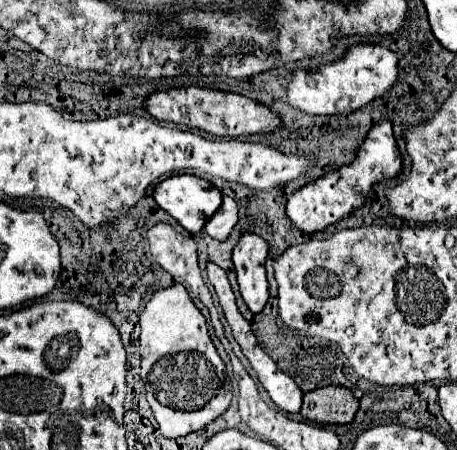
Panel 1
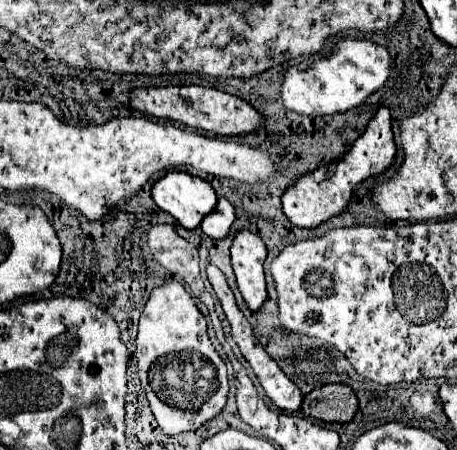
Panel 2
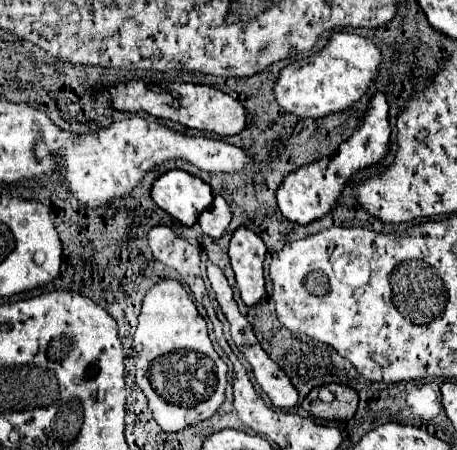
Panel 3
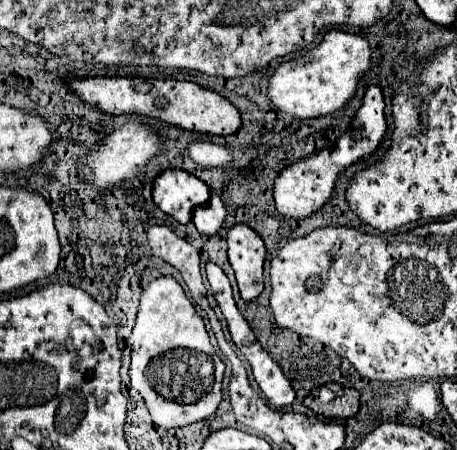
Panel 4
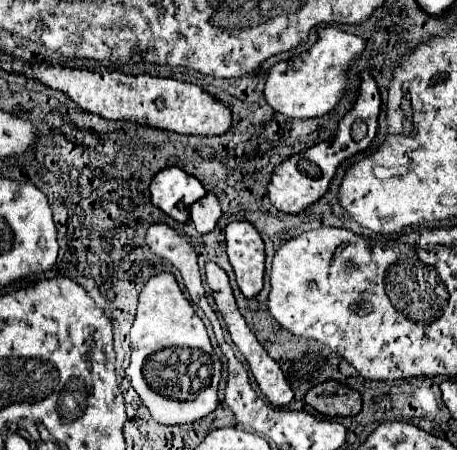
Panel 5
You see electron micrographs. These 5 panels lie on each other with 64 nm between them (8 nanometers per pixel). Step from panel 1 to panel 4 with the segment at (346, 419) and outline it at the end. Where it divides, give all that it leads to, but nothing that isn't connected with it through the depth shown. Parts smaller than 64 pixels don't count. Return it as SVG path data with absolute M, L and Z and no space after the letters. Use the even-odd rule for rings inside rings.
M334 384L334 394L336 398L332 402L326 402L322 404L318 400L318 388L314 388L306 398L304 398L304 406L308 406L310 410L314 410L316 414L322 414L326 418L338 418L338 420L344 420L344 418L352 418L358 408L360 408L360 394L352 388L342 388L338 384Z

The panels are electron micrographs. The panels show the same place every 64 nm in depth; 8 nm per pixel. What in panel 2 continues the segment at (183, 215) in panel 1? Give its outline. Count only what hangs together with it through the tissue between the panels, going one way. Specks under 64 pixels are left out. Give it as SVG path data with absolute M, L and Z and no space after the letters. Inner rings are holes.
M176 170L152 186L152 200L188 230L194 230L218 202L216 192L206 180Z

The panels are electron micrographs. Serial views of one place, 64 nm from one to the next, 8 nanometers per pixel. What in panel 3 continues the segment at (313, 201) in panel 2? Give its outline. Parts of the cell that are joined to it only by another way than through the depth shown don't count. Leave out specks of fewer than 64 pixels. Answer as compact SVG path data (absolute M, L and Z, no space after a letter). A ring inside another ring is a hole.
M374 92L374 96L368 100L368 112L364 114L362 126L344 144L340 144L340 148L336 150L336 156L314 160L312 164L304 164L304 168L296 168L296 172L290 172L288 176L284 176L276 192L276 200L282 216L286 216L296 224L310 224L322 218L326 212L332 210L332 206L340 198L340 192L346 180L360 168L380 162L382 156L388 152L388 144L390 144L388 104L382 92Z

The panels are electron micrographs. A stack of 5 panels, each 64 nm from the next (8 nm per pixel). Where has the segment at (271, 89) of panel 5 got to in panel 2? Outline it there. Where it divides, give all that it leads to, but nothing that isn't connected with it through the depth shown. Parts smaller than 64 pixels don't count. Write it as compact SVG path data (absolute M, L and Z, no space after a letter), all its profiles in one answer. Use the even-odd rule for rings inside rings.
M342 38L342 40L338 40L338 44L330 56L324 56L324 58L312 62L306 70L298 70L296 66L288 68L284 82L280 86L280 96L282 96L284 106L292 112L308 114L308 116L326 116L326 114L346 112L350 108L360 106L372 92L376 92L380 86L384 86L388 76L390 76L390 54L384 46L378 46L370 40Z

